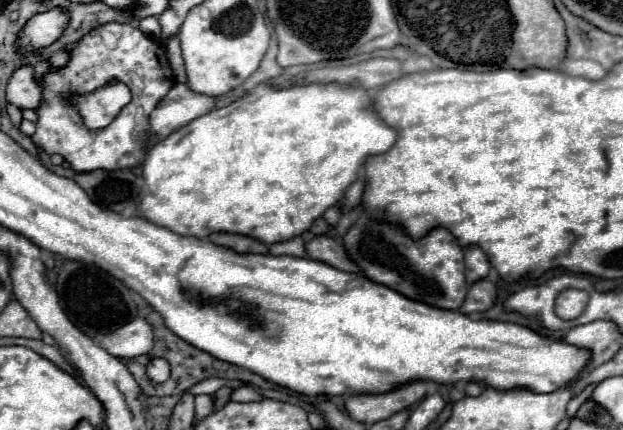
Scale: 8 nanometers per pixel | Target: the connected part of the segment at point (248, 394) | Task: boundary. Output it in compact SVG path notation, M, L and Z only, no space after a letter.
M249 385L235 388L235 390L231 392L231 396L229 396L229 400L233 400L233 402L253 402L262 399L263 396Z

